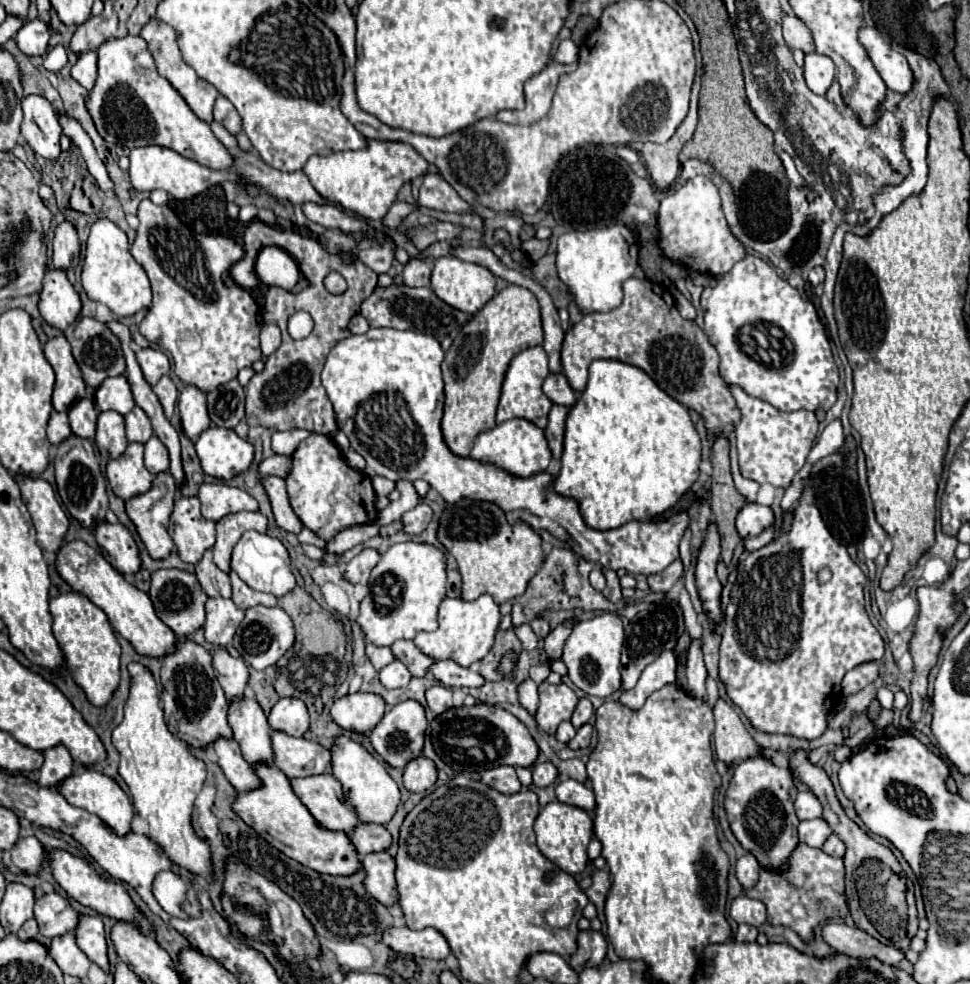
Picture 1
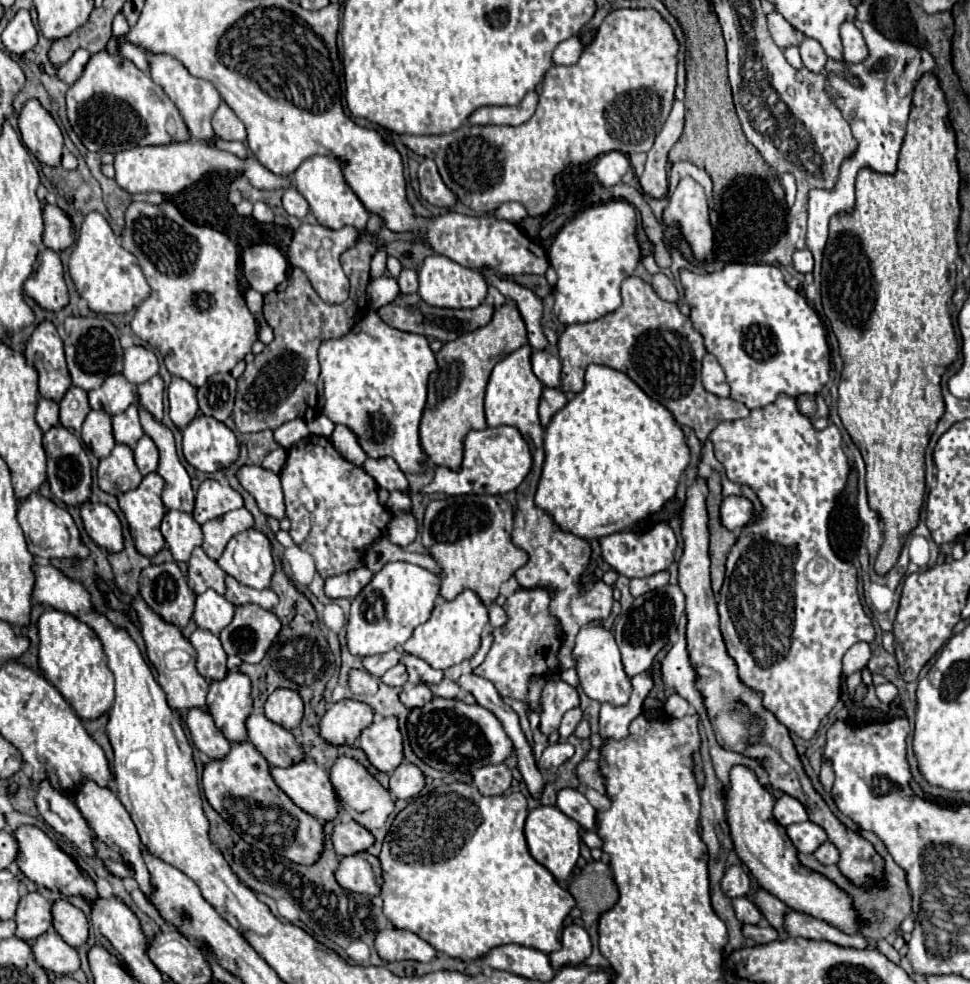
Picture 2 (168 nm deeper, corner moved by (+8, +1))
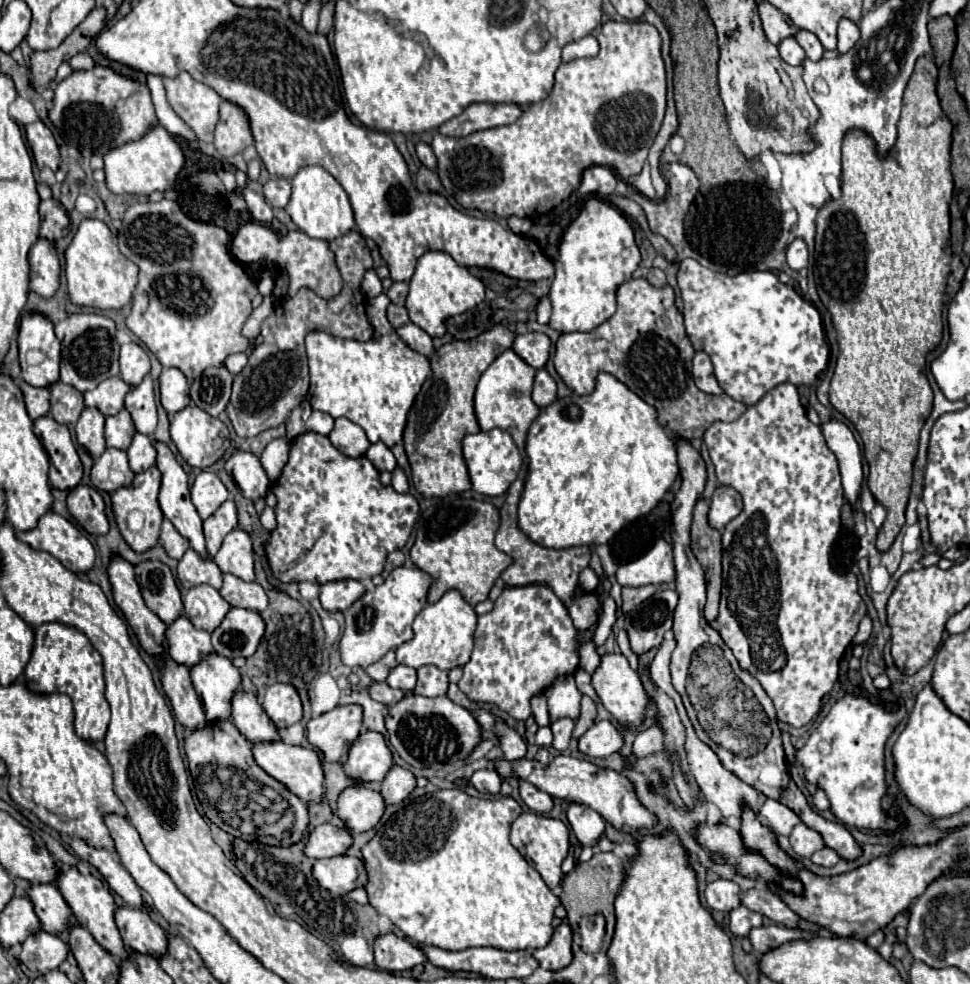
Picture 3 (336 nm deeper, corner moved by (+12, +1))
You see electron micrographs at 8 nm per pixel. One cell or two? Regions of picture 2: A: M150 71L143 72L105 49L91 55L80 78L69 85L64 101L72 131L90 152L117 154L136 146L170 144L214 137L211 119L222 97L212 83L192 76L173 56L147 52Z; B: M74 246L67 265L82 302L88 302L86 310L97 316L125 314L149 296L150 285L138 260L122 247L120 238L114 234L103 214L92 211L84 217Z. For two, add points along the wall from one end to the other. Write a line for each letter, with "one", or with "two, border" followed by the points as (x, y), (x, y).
A: two, border (149, 72), (150, 77), (177, 109), (190, 138)
B: one

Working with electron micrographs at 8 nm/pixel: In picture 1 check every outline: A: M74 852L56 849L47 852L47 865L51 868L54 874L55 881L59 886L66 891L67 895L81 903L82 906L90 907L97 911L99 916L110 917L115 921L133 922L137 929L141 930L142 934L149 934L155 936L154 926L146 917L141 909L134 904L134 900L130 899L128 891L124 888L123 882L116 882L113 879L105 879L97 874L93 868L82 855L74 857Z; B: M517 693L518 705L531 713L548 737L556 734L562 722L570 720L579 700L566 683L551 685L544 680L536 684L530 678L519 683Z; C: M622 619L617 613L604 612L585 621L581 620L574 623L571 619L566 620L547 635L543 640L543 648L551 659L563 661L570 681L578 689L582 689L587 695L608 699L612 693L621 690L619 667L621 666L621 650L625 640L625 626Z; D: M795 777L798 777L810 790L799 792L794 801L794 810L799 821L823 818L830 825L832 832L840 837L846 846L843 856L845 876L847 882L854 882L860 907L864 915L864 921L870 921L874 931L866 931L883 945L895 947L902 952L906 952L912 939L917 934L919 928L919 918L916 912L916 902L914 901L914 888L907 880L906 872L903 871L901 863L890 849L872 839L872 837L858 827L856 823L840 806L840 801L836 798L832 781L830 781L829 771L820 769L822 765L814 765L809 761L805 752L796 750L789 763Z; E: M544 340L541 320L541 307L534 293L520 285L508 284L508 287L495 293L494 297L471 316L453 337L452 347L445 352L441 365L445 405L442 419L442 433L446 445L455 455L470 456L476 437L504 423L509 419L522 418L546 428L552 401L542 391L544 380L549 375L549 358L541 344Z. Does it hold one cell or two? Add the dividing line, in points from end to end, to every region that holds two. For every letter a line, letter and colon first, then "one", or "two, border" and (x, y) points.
A: one
B: two, border (537, 684), (538, 702), (533, 715)
C: two, border (574, 623), (563, 644), (561, 658)
D: two, border (810, 789), (822, 806), (823, 817)
E: two, border (540, 345), (535, 344), (522, 350), (505, 370), (496, 408), (495, 420), (497, 423)

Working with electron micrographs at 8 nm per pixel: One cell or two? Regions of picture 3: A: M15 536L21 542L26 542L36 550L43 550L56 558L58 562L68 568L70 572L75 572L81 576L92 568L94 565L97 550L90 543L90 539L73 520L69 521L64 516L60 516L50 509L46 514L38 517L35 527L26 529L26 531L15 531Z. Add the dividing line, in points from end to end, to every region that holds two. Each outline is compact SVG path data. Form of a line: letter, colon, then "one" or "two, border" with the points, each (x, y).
A: one

